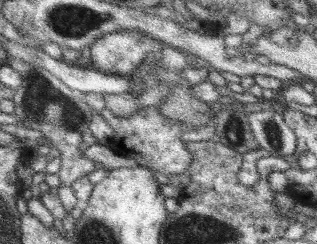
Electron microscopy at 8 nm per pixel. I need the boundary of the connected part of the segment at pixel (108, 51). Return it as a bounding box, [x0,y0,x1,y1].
[91,30,163,76]

